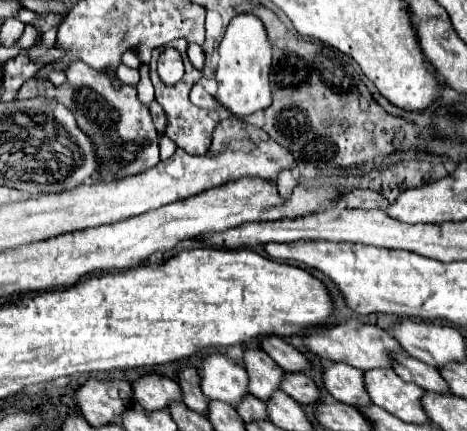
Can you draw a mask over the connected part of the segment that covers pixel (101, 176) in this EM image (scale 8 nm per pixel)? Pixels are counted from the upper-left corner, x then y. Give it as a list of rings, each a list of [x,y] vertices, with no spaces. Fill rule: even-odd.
[[[73,61],[67,67],[65,75],[67,81],[61,87],[53,87],[51,81],[39,81],[35,77],[29,79],[19,89],[17,99],[55,99],[75,115],[77,127],[91,139],[95,147],[95,157],[99,163],[99,169],[95,173],[97,181],[107,181],[109,175],[113,175],[115,181],[127,175],[139,175],[159,163],[157,131],[151,121],[149,109],[137,101],[135,87],[123,85],[123,89],[117,91],[111,87],[107,75],[99,75],[79,61]]]

